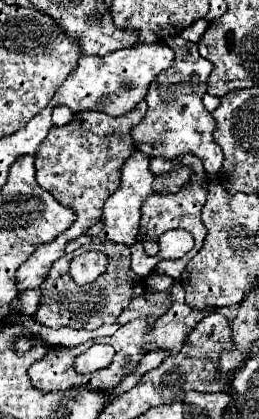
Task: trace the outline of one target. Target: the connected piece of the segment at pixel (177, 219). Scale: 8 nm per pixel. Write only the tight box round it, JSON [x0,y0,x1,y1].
[138,155,208,279]

